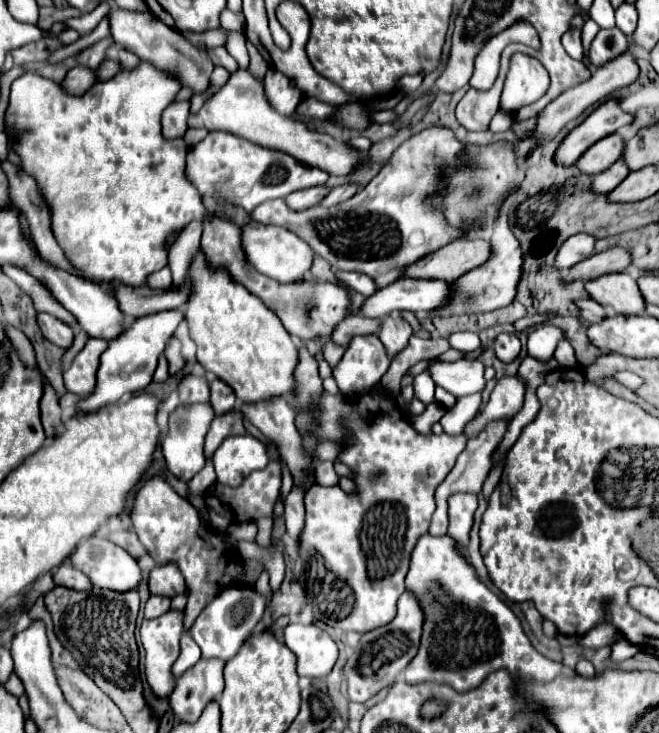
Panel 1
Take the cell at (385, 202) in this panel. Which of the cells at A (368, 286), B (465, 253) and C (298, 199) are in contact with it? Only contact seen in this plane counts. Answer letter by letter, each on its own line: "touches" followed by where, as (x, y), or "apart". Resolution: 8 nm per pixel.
A: touches (360, 272)
B: touches (430, 252)
C: touches (300, 210)

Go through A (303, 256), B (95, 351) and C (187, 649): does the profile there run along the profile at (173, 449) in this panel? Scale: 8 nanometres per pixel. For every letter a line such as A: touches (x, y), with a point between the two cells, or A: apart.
A: apart
B: apart
C: apart

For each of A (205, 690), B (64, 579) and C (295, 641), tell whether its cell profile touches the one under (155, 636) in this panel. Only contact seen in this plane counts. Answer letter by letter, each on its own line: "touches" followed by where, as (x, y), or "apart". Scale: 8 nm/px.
A: touches (173, 687)
B: apart
C: apart

